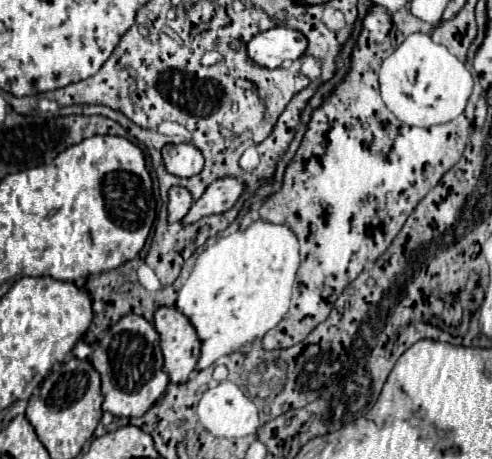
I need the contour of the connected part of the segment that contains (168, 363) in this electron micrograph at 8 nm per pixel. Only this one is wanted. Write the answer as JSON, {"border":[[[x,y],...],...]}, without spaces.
{"border":[[[160,307],[154,313],[154,327],[160,333],[164,369],[170,381],[184,383],[200,359],[200,339],[192,323],[176,307]]]}

